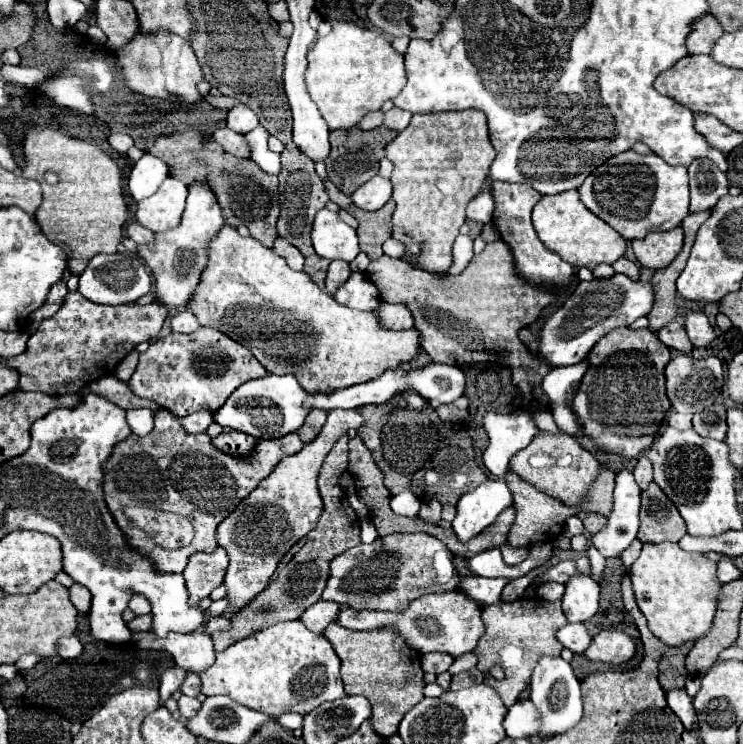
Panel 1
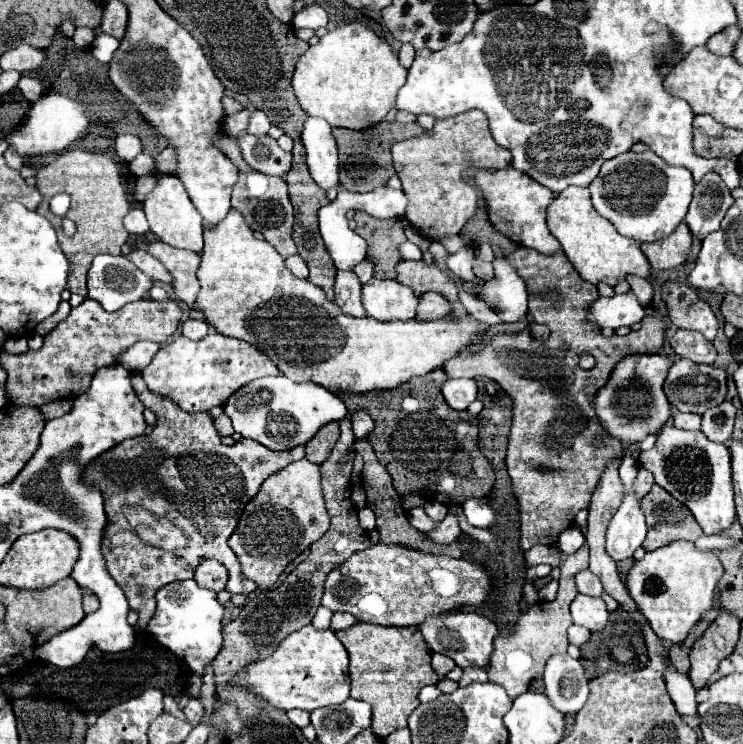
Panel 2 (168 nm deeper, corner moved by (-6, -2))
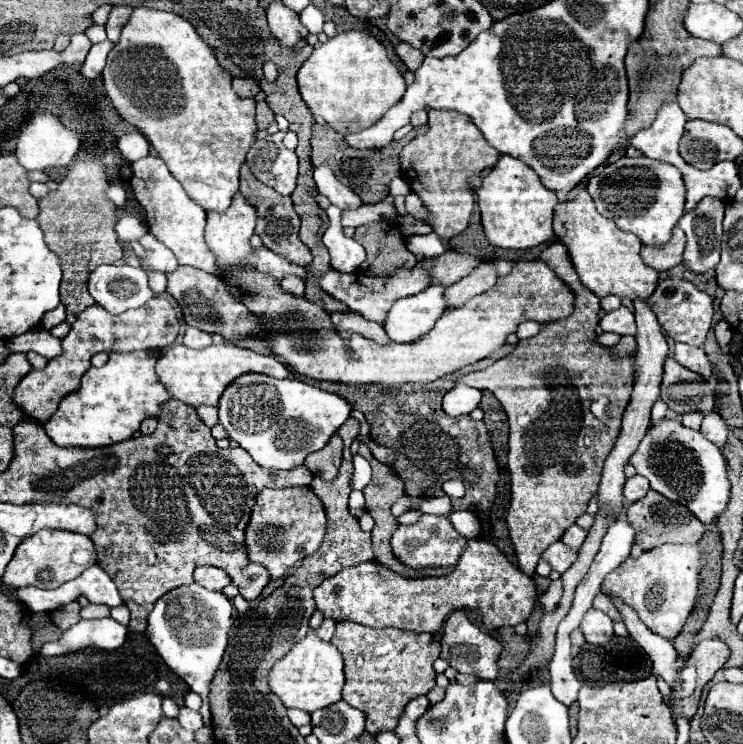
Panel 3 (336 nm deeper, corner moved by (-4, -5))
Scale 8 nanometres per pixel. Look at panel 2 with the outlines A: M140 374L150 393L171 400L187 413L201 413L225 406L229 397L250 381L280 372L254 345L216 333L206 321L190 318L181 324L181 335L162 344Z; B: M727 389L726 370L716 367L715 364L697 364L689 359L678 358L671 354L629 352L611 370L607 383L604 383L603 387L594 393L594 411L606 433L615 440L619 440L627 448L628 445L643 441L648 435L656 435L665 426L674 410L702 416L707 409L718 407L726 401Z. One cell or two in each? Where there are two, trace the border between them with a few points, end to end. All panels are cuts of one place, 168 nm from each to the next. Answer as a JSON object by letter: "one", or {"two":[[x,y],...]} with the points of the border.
{"A":{"two":[[211,330],[198,339],[192,339],[181,334]]},"B":{"two":[[675,357],[663,383],[664,394],[673,410]]}}

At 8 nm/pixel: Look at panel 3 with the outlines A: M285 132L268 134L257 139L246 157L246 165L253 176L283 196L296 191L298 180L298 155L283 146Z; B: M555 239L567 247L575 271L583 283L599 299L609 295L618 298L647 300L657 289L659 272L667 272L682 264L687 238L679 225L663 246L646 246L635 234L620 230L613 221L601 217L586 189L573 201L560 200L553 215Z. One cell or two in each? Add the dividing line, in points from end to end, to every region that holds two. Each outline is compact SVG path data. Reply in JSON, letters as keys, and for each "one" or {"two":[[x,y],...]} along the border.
{"A":"one","B":{"two":[[643,244],[639,252],[640,257],[647,265],[658,272]]}}

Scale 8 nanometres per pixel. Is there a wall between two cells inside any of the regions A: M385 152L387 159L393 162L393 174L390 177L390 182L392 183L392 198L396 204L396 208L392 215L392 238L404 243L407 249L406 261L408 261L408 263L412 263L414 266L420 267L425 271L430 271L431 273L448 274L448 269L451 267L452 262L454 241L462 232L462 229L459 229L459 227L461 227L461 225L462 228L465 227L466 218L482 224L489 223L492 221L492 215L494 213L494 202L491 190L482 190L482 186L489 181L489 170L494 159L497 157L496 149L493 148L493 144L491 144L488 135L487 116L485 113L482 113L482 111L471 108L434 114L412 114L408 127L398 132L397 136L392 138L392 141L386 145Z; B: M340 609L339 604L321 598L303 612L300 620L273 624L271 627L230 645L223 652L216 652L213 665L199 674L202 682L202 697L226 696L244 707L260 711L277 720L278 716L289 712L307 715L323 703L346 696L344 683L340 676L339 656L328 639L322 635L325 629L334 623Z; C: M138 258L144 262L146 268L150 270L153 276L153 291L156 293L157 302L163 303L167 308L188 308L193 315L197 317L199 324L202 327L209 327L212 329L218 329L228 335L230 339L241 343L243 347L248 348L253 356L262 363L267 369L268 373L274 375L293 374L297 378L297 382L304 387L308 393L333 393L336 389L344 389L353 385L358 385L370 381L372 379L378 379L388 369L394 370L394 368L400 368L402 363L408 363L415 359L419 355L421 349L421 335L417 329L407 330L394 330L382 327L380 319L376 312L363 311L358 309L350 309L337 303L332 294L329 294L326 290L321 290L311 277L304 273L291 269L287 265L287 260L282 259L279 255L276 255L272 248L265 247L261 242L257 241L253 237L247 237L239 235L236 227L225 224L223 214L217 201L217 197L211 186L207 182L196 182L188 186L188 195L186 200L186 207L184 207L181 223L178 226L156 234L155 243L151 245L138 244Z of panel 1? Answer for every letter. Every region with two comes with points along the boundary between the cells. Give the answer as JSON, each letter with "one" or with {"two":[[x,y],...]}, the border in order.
{"A":{"two":[[481,189],[467,204],[465,210],[466,217]]},"B":{"two":[[300,619],[310,630],[321,634]]},"C":{"two":[[224,223],[206,244],[206,264],[190,295],[187,303],[188,307]]}}

